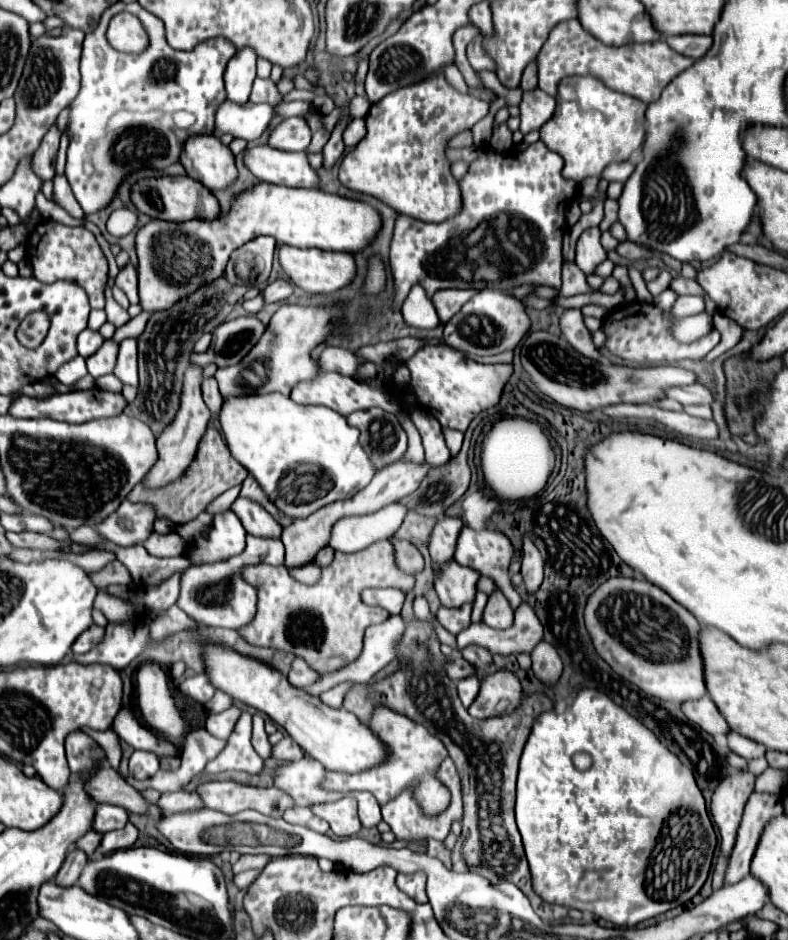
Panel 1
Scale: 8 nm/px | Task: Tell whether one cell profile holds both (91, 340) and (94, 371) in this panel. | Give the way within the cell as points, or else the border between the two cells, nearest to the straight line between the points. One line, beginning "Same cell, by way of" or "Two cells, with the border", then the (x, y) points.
Two cells, with the border (86, 358), (91, 357), (91, 355), (94, 355), (101, 348), (101, 345), (103, 345), (103, 343), (106, 340)

